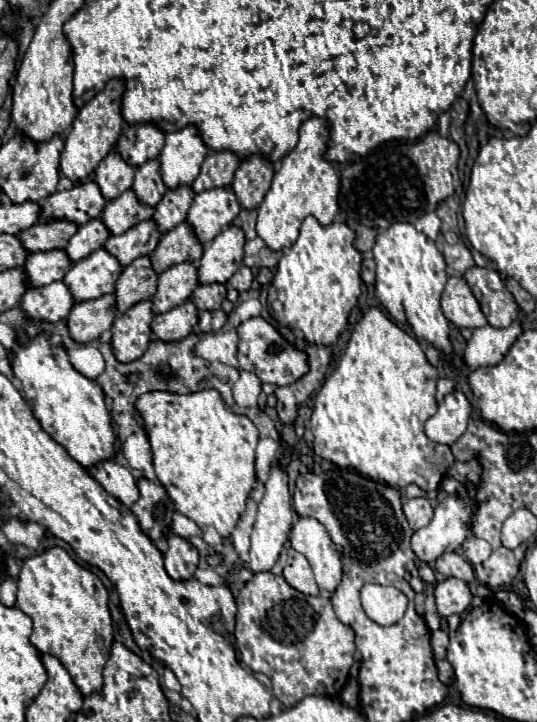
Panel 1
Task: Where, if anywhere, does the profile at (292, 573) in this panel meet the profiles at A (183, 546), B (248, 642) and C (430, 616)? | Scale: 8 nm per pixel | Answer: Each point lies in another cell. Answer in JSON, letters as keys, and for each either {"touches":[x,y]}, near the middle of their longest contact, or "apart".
{"A":"apart","B":{"touches":[297,589]},"C":"apart"}

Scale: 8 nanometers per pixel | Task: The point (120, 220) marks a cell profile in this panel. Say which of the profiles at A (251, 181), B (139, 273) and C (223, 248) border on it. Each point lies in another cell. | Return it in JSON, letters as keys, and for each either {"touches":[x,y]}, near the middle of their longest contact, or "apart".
{"A":"apart","B":"apart","C":"apart"}

